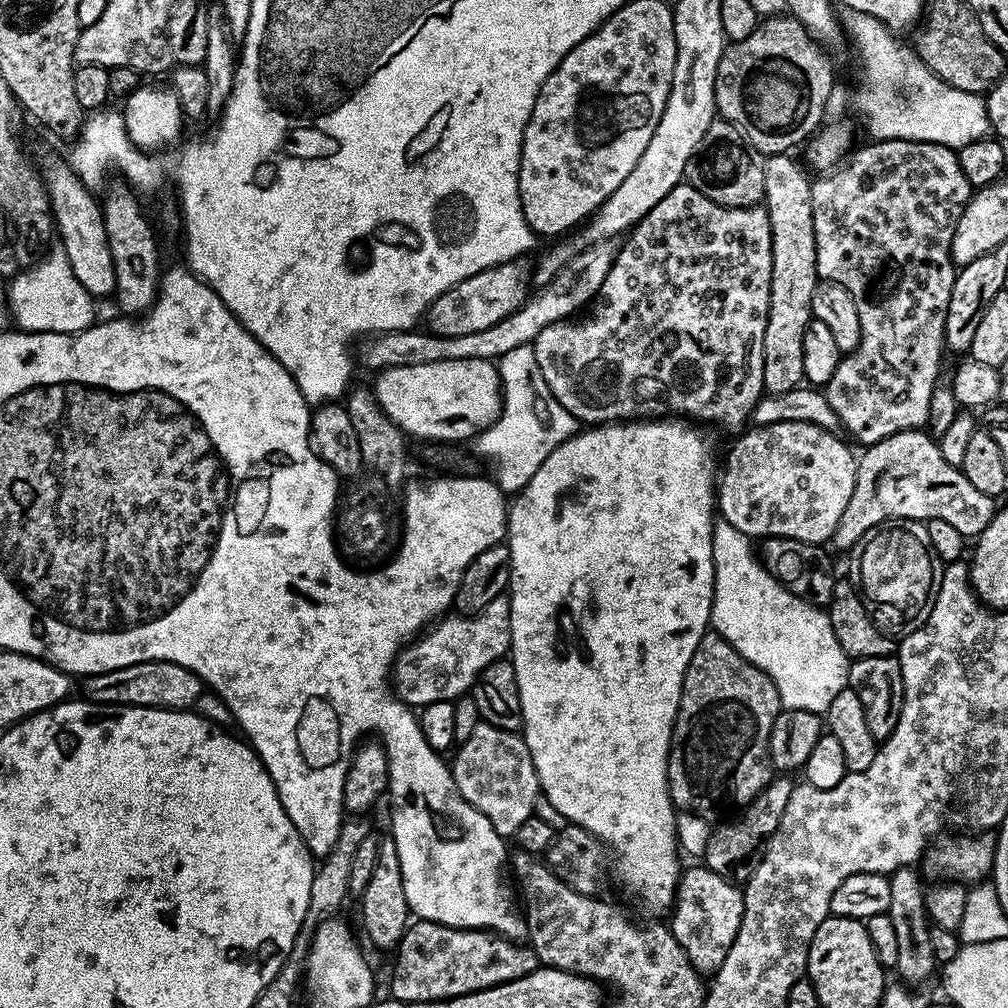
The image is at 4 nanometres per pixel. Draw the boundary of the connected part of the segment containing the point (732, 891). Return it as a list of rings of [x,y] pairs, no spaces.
[[[697,866],[683,873],[680,883],[676,886],[676,903],[671,909],[670,927],[678,946],[684,948],[686,958],[696,967],[701,974],[715,974],[726,962],[726,954],[730,946],[734,946],[734,938],[742,926],[742,914],[744,913],[744,893],[733,881],[714,874],[714,870]]]

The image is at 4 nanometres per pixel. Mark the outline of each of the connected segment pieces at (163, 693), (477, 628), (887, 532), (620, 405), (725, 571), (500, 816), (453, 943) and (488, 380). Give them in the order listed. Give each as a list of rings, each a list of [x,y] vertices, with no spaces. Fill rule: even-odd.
[[[147,660],[134,666],[122,666],[118,670],[100,672],[97,676],[87,677],[83,684],[83,695],[91,703],[101,706],[129,704],[139,708],[188,710],[195,705],[196,699],[206,692],[206,685],[198,674],[194,674],[186,666],[178,666],[165,660]]]
[[[507,595],[494,598],[484,609],[473,616],[448,614],[435,621],[419,638],[401,648],[390,673],[394,692],[413,709],[439,700],[457,701],[471,693],[472,685],[479,680],[482,670],[495,660],[503,660],[512,646],[510,638],[510,602]]]
[[[888,520],[884,524],[874,526],[862,534],[860,541],[850,550],[852,565],[847,575],[864,598],[866,610],[872,613],[872,620],[893,638],[903,638],[910,635],[926,618],[930,618],[930,610],[938,598],[938,590],[942,586],[942,574],[945,565],[934,554],[934,546],[930,546],[928,525],[923,520]]]
[[[681,182],[672,187],[670,194],[666,194],[666,198],[662,198],[662,202],[654,206],[654,210],[642,217],[640,223],[627,233],[626,239],[628,241],[625,244],[623,242],[619,245],[619,252],[613,258],[610,272],[602,282],[598,302],[591,305],[592,316],[586,317],[585,320],[569,318],[556,321],[546,326],[535,338],[532,349],[538,362],[538,370],[542,370],[542,378],[546,378],[546,386],[550,386],[554,398],[562,402],[562,406],[571,416],[588,426],[631,422],[637,418],[664,418],[671,414],[673,417],[687,418],[701,425],[717,424],[720,428],[729,428],[730,431],[739,433],[753,419],[756,403],[761,400],[764,392],[762,334],[766,334],[772,281],[772,231],[767,208],[723,208],[710,202],[706,194],[694,190],[692,184]]]
[[[717,519],[712,525],[712,557],[714,558],[714,594],[712,595],[711,627],[734,650],[754,666],[768,673],[780,695],[784,708],[827,713],[830,702],[848,687],[850,657],[838,646],[838,638],[830,626],[830,618],[823,607],[808,604],[795,596],[772,577],[760,563],[754,544],[730,522]]]
[[[481,722],[470,730],[470,738],[459,741],[455,752],[450,767],[462,798],[490,818],[498,835],[515,837],[518,826],[534,815],[536,797],[541,795],[540,779],[523,735]]]
[[[420,920],[413,923],[400,939],[396,954],[396,969],[392,972],[390,996],[393,1000],[406,1002],[449,1000],[455,996],[486,990],[490,986],[517,980],[538,967],[535,952],[523,943],[509,940],[506,936],[482,928],[447,928],[444,924],[435,924],[433,920]]]
[[[462,358],[422,365],[400,365],[385,368],[375,378],[376,401],[382,406],[382,410],[396,423],[405,437],[417,436],[420,442],[456,442],[452,440],[468,439],[471,441],[477,433],[488,428],[500,417],[500,374],[492,360]]]

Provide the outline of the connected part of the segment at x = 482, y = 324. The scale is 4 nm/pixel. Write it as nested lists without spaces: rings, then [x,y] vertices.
[[[524,258],[508,260],[458,282],[432,301],[426,313],[426,324],[427,320],[429,324],[427,327],[438,336],[456,336],[488,330],[495,323],[502,322],[529,299],[530,264],[528,268],[526,261]]]

